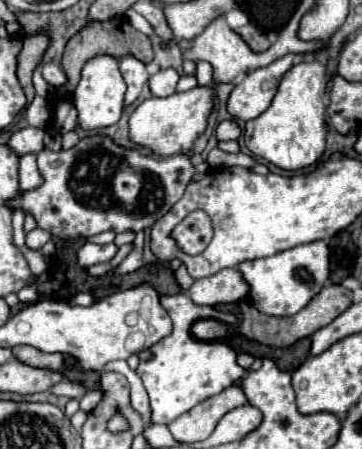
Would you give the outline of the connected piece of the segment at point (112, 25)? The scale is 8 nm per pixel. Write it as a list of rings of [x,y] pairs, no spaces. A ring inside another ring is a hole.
[[[118,16],[118,18],[106,20],[106,22],[90,22],[78,34],[74,34],[68,40],[68,44],[66,44],[66,52],[64,52],[64,58],[62,58],[62,68],[64,68],[66,76],[68,76],[68,84],[62,90],[56,90],[54,102],[70,100],[70,94],[74,92],[74,88],[76,88],[76,84],[80,80],[80,70],[82,70],[84,62],[90,60],[96,54],[102,54],[102,52],[104,54],[112,54],[112,56],[132,54],[132,56],[140,58],[146,64],[152,60],[152,44],[150,44],[148,36],[142,34],[142,32],[138,32],[136,28],[132,28],[132,24],[128,22],[126,16]]]

